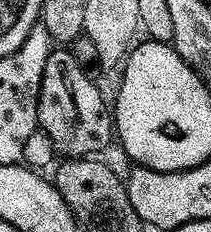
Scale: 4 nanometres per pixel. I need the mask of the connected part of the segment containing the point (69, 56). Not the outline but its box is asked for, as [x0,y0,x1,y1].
[37,50,113,158]

